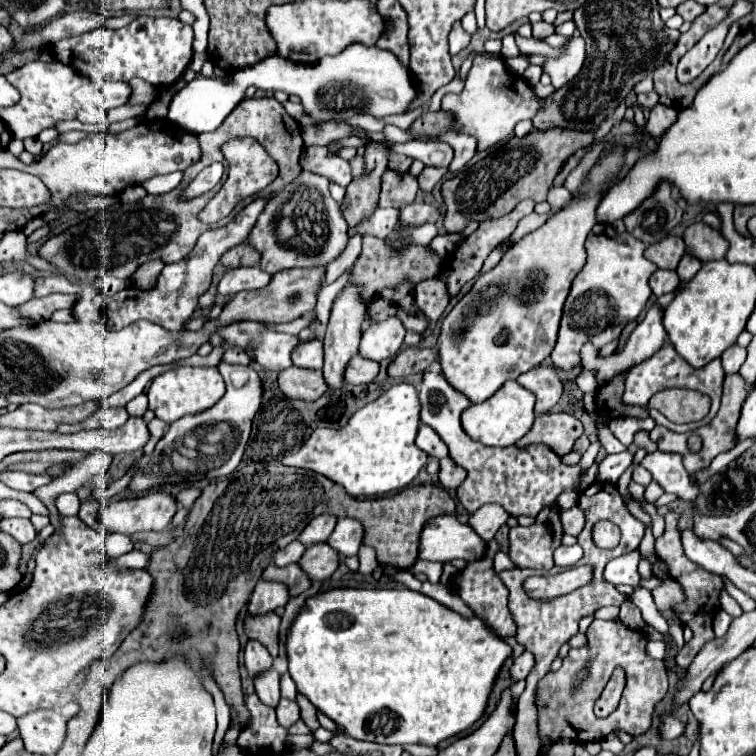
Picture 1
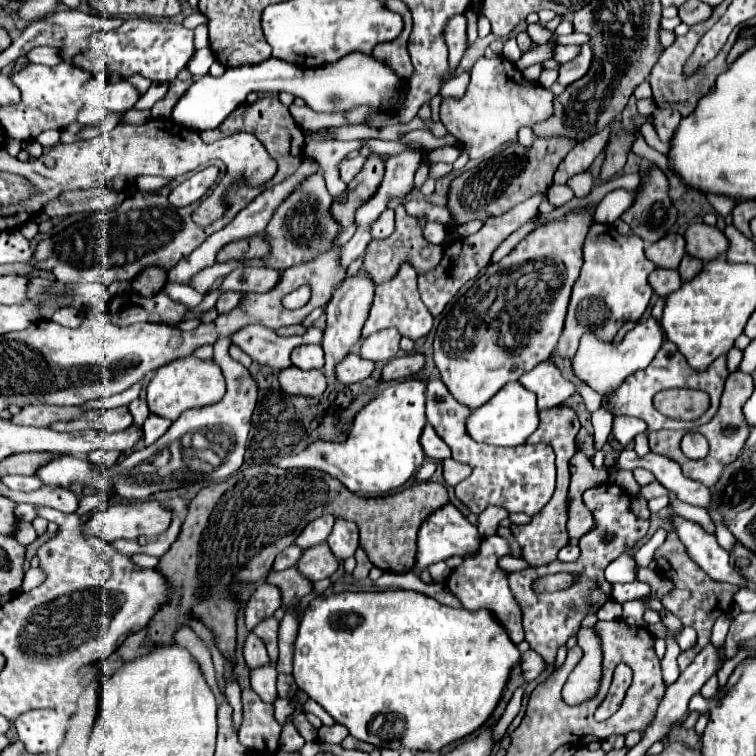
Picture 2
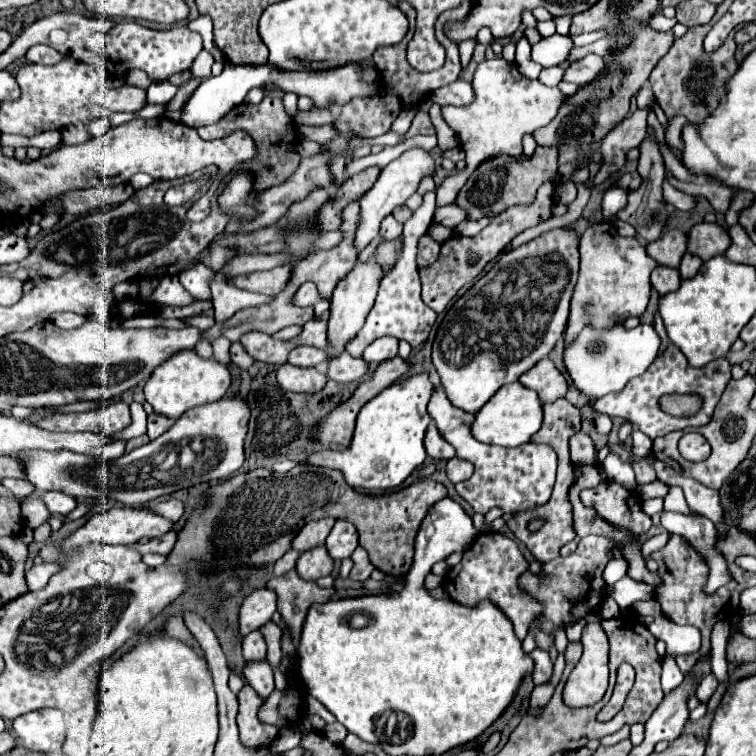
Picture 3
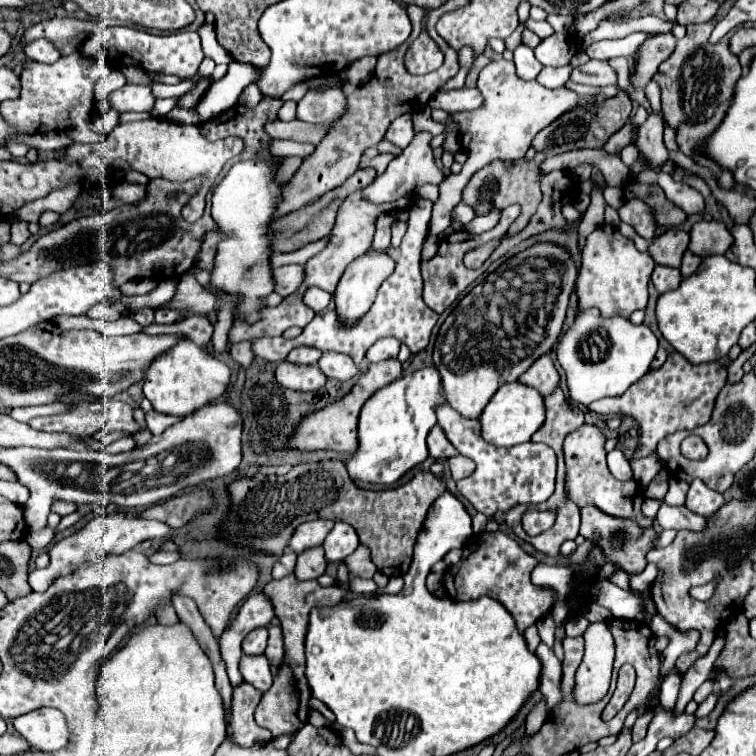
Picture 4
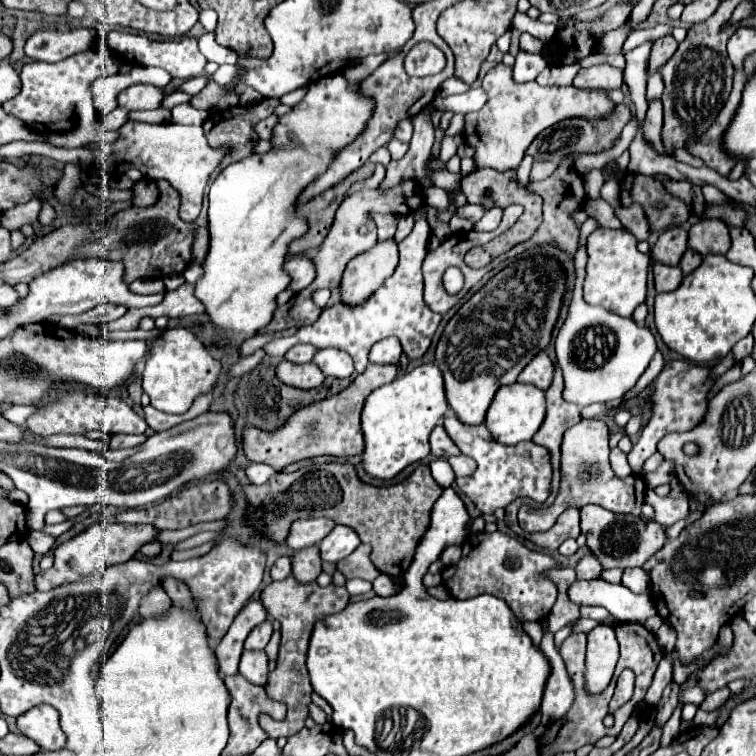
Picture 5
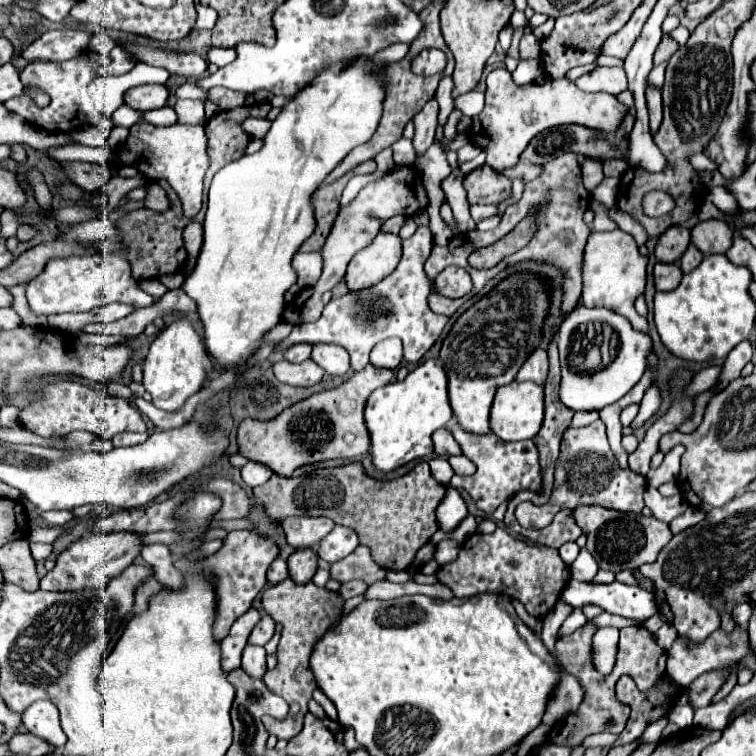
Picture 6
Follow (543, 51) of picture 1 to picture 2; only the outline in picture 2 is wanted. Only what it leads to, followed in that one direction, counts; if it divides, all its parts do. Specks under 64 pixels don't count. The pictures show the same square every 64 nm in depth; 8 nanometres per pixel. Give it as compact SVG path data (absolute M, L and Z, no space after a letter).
M559 45L554 50L554 60L559 63L565 63L574 59L579 53L577 45Z

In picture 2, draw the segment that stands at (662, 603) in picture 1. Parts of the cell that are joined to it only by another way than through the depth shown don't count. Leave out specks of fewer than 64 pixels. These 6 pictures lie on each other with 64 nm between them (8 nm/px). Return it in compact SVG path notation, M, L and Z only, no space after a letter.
M638 568L636 572L636 578L642 580L642 582L648 582L650 588L652 588L652 596L656 600L662 600L664 594L672 592L672 582L664 576L660 576L656 570L648 570L648 568Z

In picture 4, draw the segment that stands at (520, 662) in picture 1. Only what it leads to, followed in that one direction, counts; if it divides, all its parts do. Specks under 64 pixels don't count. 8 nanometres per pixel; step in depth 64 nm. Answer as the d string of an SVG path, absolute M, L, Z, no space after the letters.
M543 642L539 644L535 654L542 663L539 691L545 698L549 716L550 712L552 712L562 699L560 689L562 666L560 666L560 660L554 656L553 650Z

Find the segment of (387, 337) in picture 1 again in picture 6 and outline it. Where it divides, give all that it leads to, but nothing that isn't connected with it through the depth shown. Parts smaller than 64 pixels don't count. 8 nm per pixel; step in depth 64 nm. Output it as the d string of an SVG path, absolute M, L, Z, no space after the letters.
M386 338L384 342L378 342L370 352L370 364L376 368L396 370L400 362L402 362L400 338Z

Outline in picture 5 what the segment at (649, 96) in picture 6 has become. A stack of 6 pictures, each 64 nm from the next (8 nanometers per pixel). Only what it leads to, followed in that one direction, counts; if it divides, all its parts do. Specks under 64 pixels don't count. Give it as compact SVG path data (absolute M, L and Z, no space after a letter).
M654 100L648 104L648 114L646 114L642 130L644 130L644 138L648 138L648 142L652 142L652 146L656 146L656 150L666 154L666 150L660 142L660 130L662 130L662 102L660 100Z

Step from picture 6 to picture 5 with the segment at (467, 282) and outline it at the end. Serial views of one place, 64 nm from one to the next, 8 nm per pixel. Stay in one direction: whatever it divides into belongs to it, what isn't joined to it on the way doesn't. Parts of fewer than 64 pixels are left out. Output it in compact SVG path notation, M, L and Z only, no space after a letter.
M448 268L448 272L444 274L444 286L450 294L456 294L464 284L464 278L462 278L462 272L458 268Z

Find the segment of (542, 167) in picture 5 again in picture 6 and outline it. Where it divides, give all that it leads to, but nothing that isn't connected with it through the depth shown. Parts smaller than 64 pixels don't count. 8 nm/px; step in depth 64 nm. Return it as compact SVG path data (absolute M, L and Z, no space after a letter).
M520 162L514 168L504 170L502 174L506 174L508 178L518 178L520 176L526 182L530 182L530 180L534 180L534 178L538 178L542 174L542 166L536 166L536 164L530 164L530 162Z

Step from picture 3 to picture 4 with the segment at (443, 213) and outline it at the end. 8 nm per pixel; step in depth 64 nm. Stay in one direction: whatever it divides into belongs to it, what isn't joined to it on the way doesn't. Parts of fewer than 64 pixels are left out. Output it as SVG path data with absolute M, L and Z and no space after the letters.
M460 202L454 210L452 210L452 220L454 222L462 222L462 224L468 224L472 218L474 218L474 210L468 210L468 206L464 202Z

